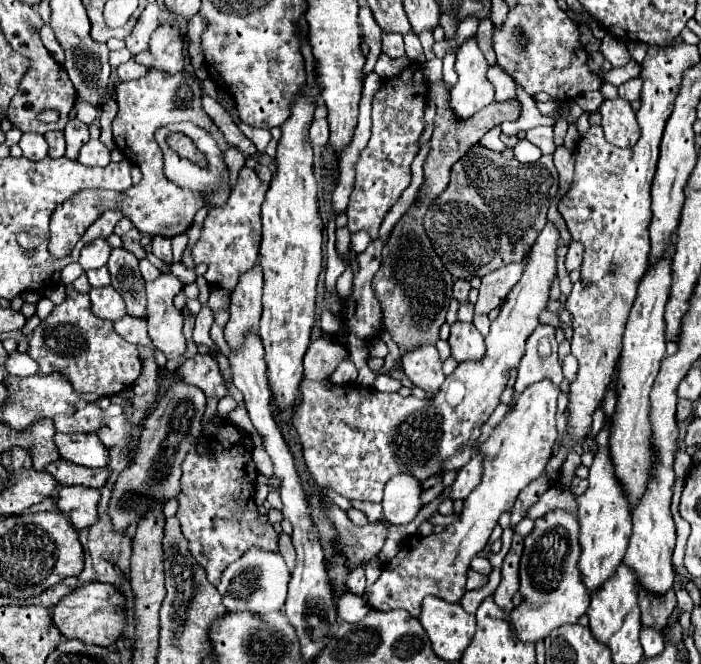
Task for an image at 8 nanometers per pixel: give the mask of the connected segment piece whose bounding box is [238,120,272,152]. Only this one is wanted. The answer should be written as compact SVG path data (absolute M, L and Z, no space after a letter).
M238 120L238 128L242 130L242 134L246 136L246 138L250 138L254 144L256 144L256 148L258 148L258 152L264 152L264 148L266 148L266 144L272 140L272 136L270 136L270 132L268 130L260 130L260 128L252 128L252 126L248 126L248 124L244 124L242 120Z

